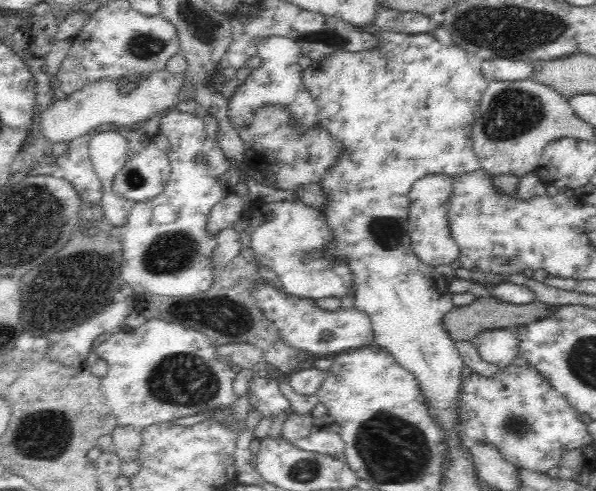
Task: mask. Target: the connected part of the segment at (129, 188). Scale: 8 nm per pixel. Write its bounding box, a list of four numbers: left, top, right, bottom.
[112,129,171,202]

